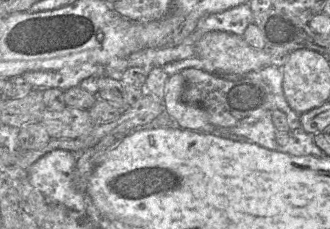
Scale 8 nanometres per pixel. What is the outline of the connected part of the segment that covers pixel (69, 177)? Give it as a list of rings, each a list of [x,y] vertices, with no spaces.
[[[52,150],[29,167],[28,179],[33,187],[43,193],[47,202],[85,212],[87,195],[74,186],[77,155],[68,150]]]

